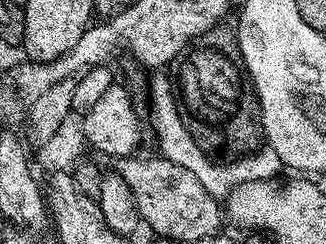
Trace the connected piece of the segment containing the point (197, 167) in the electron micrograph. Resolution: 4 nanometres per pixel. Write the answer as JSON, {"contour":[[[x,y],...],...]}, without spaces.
{"contour":[[[163,73],[154,74],[152,77],[154,78],[149,87],[149,101],[153,109],[151,119],[157,135],[160,156],[191,171],[214,198],[226,198],[236,186],[246,185],[247,182],[274,180],[280,174],[278,171],[283,167],[281,160],[273,149],[268,147],[254,150],[242,157],[232,158],[230,161],[222,161],[223,163],[213,162],[216,160],[205,154],[187,131],[179,103],[173,95],[171,79]]]}

